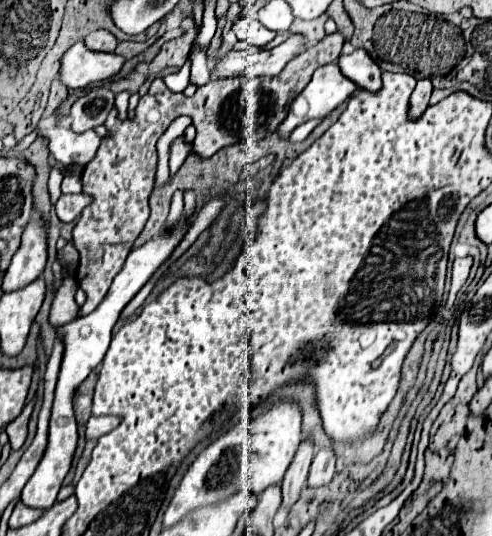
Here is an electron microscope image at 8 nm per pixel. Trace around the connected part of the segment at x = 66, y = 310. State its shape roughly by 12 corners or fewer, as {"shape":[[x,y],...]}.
{"shape":[[65,279],[55,295],[49,321],[57,327],[81,317],[75,279]]}

